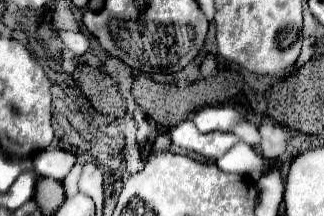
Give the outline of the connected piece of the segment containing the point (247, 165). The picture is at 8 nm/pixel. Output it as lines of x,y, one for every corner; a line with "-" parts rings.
238,142
238,146
234,146
230,152
226,152
216,164
222,172
248,174
252,170
252,166
260,166
260,158
252,146

